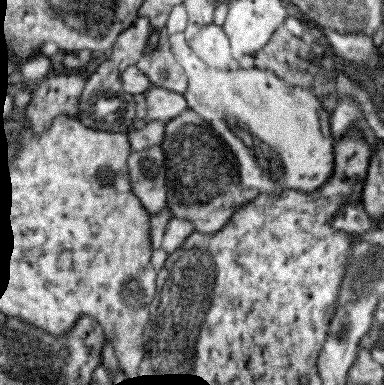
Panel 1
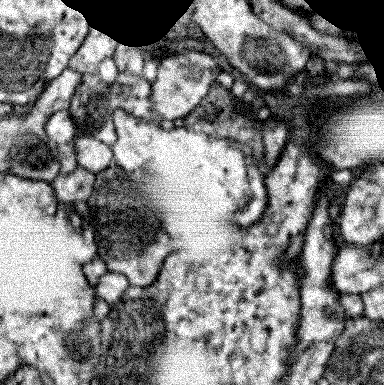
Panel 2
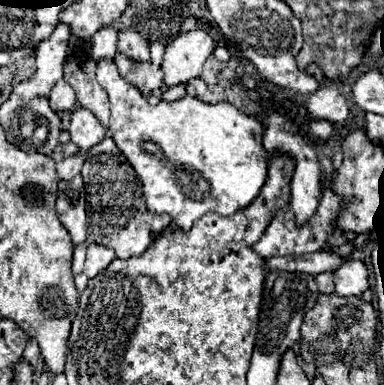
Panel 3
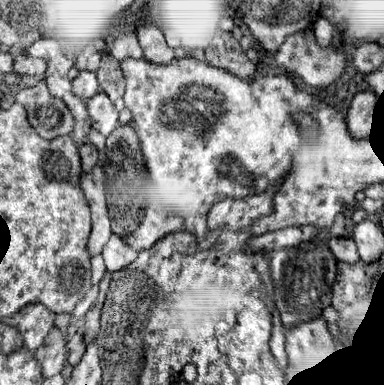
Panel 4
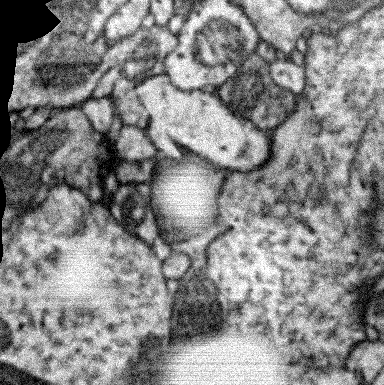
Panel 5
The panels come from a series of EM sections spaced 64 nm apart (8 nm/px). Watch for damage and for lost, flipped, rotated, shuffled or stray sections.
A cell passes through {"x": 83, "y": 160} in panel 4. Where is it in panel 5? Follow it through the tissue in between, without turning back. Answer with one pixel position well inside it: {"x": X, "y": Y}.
{"x": 130, "y": 172}

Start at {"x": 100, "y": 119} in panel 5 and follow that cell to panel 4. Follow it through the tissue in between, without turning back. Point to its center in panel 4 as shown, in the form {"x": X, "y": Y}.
{"x": 85, "y": 86}

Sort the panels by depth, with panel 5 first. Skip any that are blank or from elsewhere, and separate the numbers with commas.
5, 2, 1, 3, 4

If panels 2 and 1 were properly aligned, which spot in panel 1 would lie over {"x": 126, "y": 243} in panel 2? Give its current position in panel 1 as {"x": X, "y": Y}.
{"x": 202, "y": 185}

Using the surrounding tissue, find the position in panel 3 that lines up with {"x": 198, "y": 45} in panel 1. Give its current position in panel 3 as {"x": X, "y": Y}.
{"x": 128, "y": 69}

